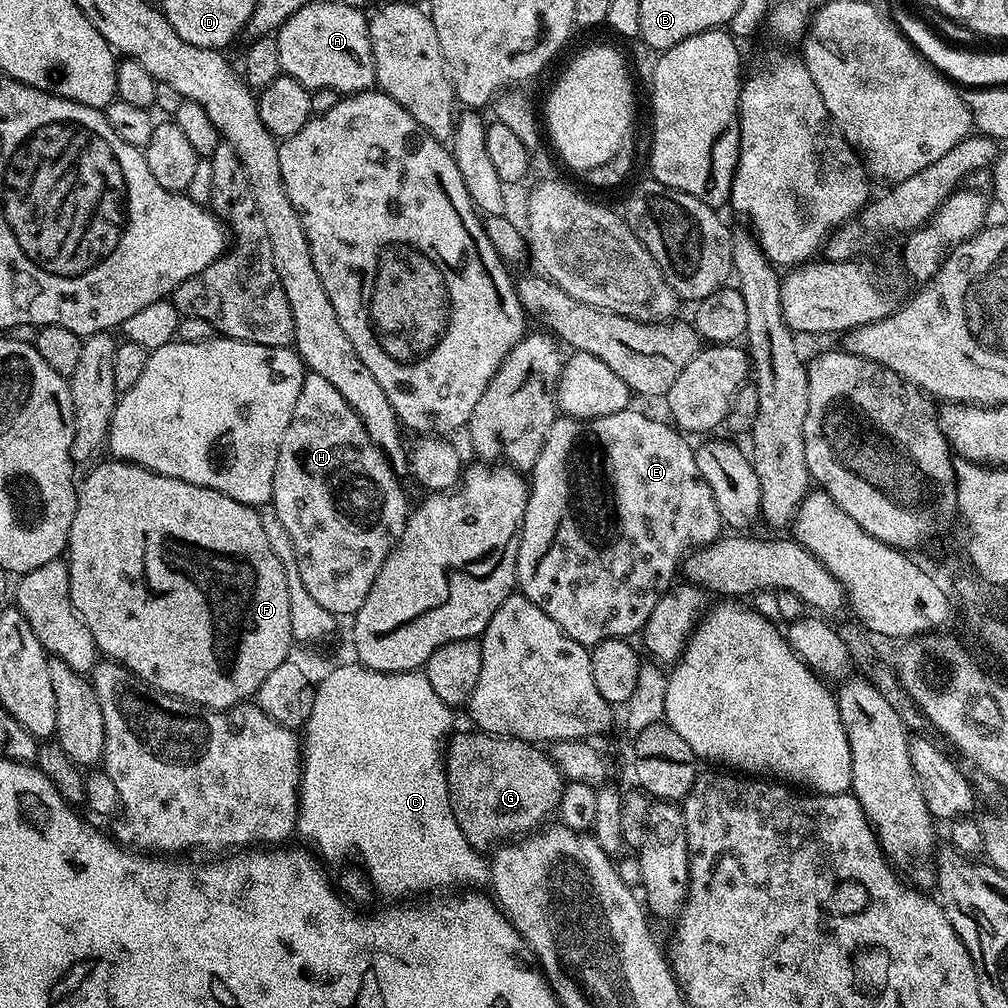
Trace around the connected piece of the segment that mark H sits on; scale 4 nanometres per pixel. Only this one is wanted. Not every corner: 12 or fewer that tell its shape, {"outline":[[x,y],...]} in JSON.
{"outline":[[308,372],[270,507],[351,617],[404,532],[397,469]]}

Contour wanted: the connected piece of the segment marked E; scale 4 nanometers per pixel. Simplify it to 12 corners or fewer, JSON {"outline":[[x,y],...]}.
{"outline":[[561,415],[530,469],[519,591],[632,638],[722,535],[689,437]]}

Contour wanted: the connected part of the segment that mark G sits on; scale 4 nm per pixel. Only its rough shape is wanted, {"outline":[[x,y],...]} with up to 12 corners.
{"outline":[[457,731],[444,773],[466,842],[539,829],[566,778],[529,740]]}

